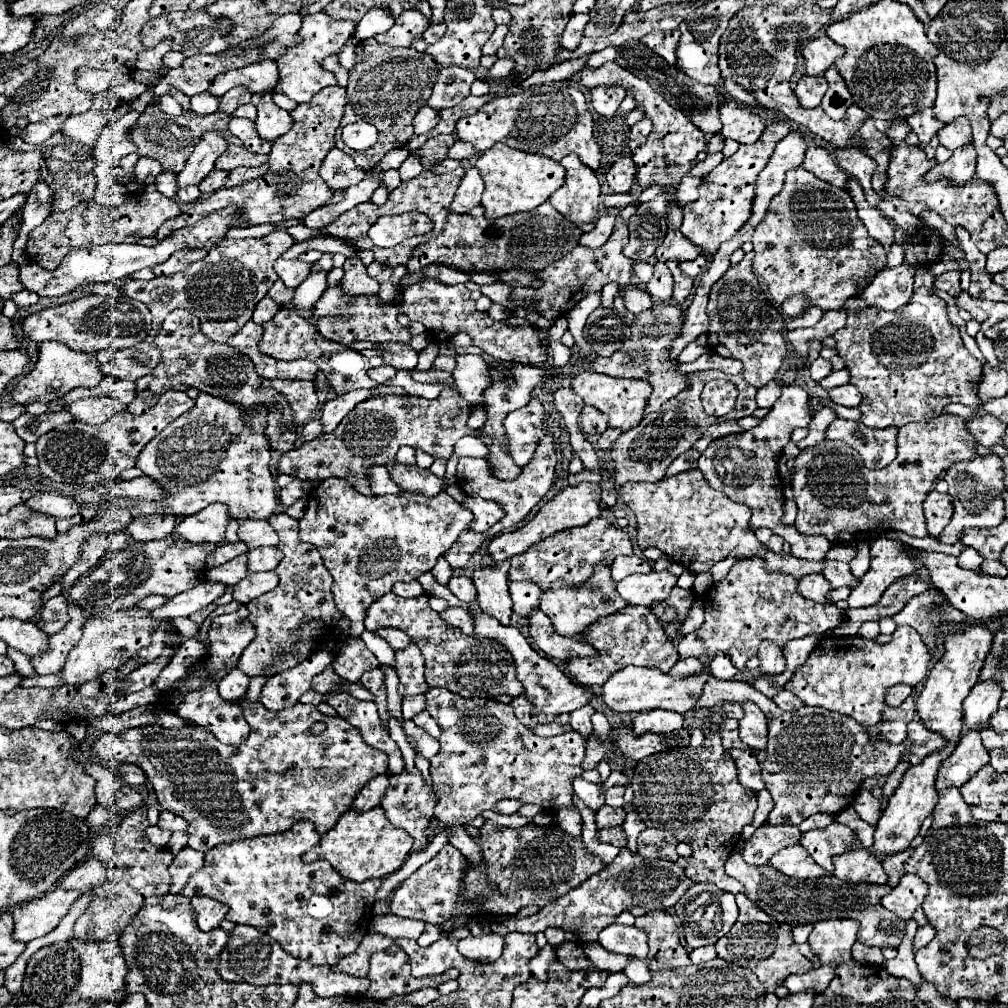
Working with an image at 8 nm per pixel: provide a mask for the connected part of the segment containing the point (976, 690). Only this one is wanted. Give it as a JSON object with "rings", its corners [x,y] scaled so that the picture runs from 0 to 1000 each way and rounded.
{"rings":[[[972,676],[964,682],[962,689],[956,695],[956,717],[960,723],[968,723],[984,711],[990,703],[994,684],[990,676]]]}

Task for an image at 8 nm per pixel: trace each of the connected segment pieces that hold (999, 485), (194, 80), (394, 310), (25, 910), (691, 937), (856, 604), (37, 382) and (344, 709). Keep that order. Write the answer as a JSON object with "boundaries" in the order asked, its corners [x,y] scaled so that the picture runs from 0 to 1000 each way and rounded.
{"boundaries":[[[[968,451],[964,457],[944,459],[937,471],[940,489],[946,493],[946,513],[931,533],[935,539],[948,539],[956,523],[988,523],[996,517],[996,465],[990,451]]],[[[248,47],[242,53],[226,53],[226,55],[192,55],[181,61],[179,66],[169,68],[169,72],[153,84],[155,94],[167,92],[171,86],[179,88],[185,94],[194,94],[206,90],[212,76],[224,72],[234,66],[244,66],[248,63],[256,63],[260,55],[258,47]]],[[[337,281],[321,289],[321,295],[313,299],[310,313],[315,314],[313,326],[319,334],[347,342],[351,338],[369,338],[369,340],[405,340],[405,326],[394,318],[395,303],[377,303],[377,295],[341,295],[337,291]]],[[[52,882],[46,884],[42,890],[32,892],[28,896],[22,896],[14,902],[14,926],[12,930],[18,934],[32,934],[36,930],[42,930],[50,926],[60,912],[69,904],[71,896],[79,890],[75,884],[65,884],[65,882]]],[[[688,876],[679,886],[679,890],[671,896],[669,902],[671,902],[671,908],[677,914],[681,936],[687,941],[698,939],[702,936],[710,936],[714,930],[718,930],[726,922],[726,918],[732,912],[732,900],[730,900],[728,888],[720,886],[720,884],[714,884],[706,876]]],[[[879,531],[875,535],[865,537],[863,541],[865,561],[841,592],[842,603],[863,602],[871,598],[883,578],[887,578],[893,572],[905,570],[909,564],[915,563],[913,557],[909,557],[901,549],[897,539],[879,535]]],[[[38,340],[38,358],[34,366],[18,378],[18,382],[12,388],[12,396],[20,402],[28,402],[34,396],[52,400],[56,396],[62,396],[69,386],[95,384],[101,372],[103,370],[99,366],[99,360],[95,358],[95,350],[75,350],[63,340]]],[[[333,686],[323,689],[323,697],[331,701],[339,713],[343,713],[347,719],[357,723],[361,735],[367,741],[377,743],[387,751],[387,761],[385,761],[387,767],[397,767],[401,763],[399,747],[395,739],[387,733],[385,725],[379,721],[371,695],[355,695],[343,686]]]]}

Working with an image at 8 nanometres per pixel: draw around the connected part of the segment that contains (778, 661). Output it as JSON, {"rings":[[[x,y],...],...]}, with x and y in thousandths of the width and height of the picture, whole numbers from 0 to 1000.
{"rings":[[[756,636],[754,644],[752,644],[752,652],[754,652],[754,666],[760,670],[772,670],[778,666],[778,650],[776,650],[776,642],[764,638],[764,636]]]}

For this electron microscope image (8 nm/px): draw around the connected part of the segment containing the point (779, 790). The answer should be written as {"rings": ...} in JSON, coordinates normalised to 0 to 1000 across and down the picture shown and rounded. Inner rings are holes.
{"rings":[[[702,674],[690,703],[706,701],[710,697],[750,697],[762,713],[762,743],[760,755],[756,757],[756,773],[768,793],[768,803],[762,809],[764,818],[794,818],[808,807],[831,809],[835,803],[845,799],[849,783],[855,775],[867,769],[883,769],[889,759],[901,749],[903,759],[911,759],[919,749],[931,745],[938,735],[921,725],[915,715],[901,719],[901,729],[893,739],[877,735],[873,729],[863,731],[861,723],[853,721],[845,711],[835,711],[829,705],[815,701],[794,701],[792,705],[780,707],[768,699],[766,693],[754,689],[746,680],[738,676],[714,676]]]}

